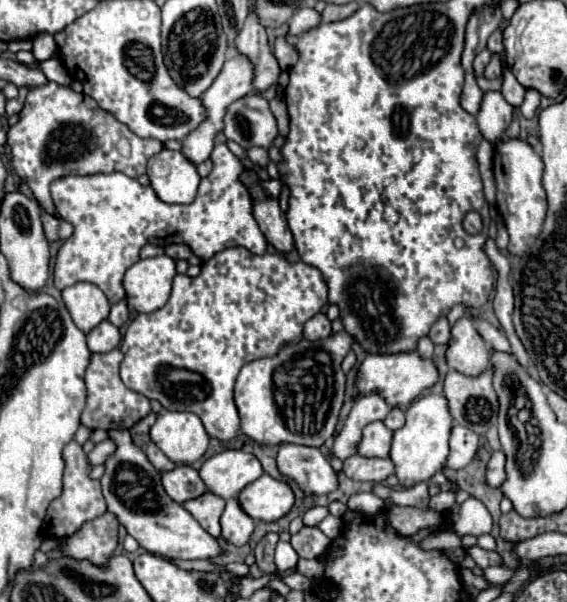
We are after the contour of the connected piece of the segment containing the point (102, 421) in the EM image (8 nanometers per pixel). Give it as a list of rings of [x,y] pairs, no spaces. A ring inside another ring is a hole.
[[[113,349],[109,353],[93,353],[91,365],[85,373],[85,385],[87,385],[87,403],[81,413],[81,423],[91,429],[131,429],[139,419],[143,419],[149,411],[149,399],[145,395],[137,395],[135,391],[129,391],[119,377],[119,361],[123,359],[119,349]]]

